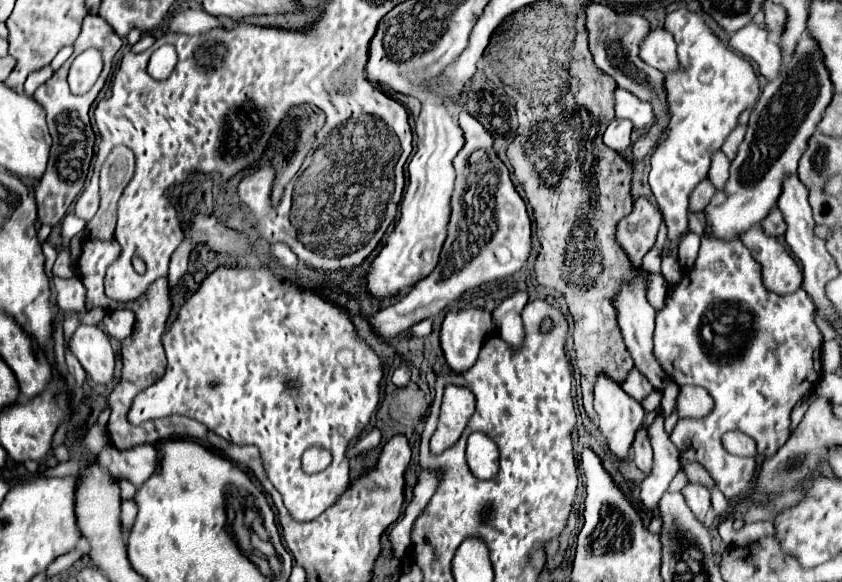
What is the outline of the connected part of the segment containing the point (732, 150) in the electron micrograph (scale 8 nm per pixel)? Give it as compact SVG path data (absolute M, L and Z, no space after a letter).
M739 125L736 130L733 130L726 141L721 147L721 150L725 153L727 158L732 161L736 157L736 152L738 150L738 146L744 140L744 132L747 131L747 125Z

